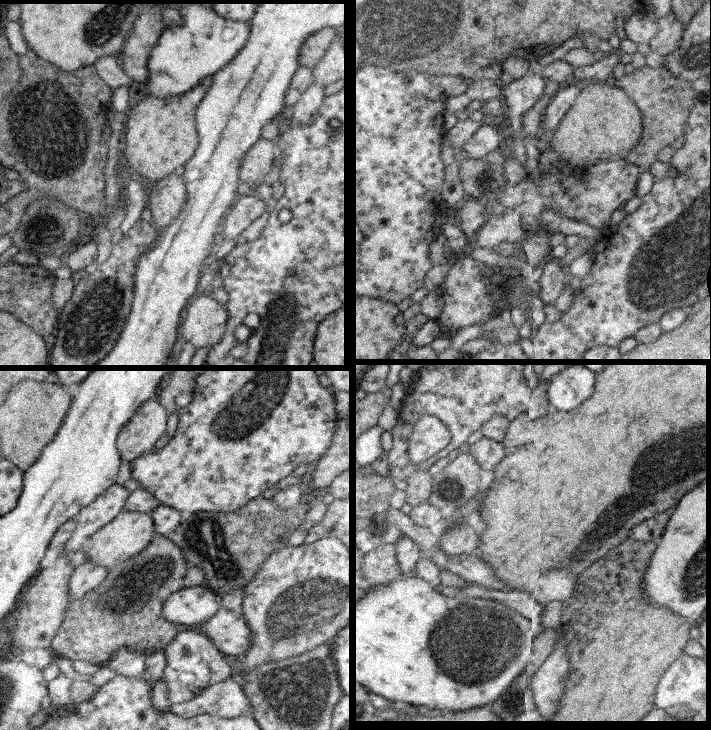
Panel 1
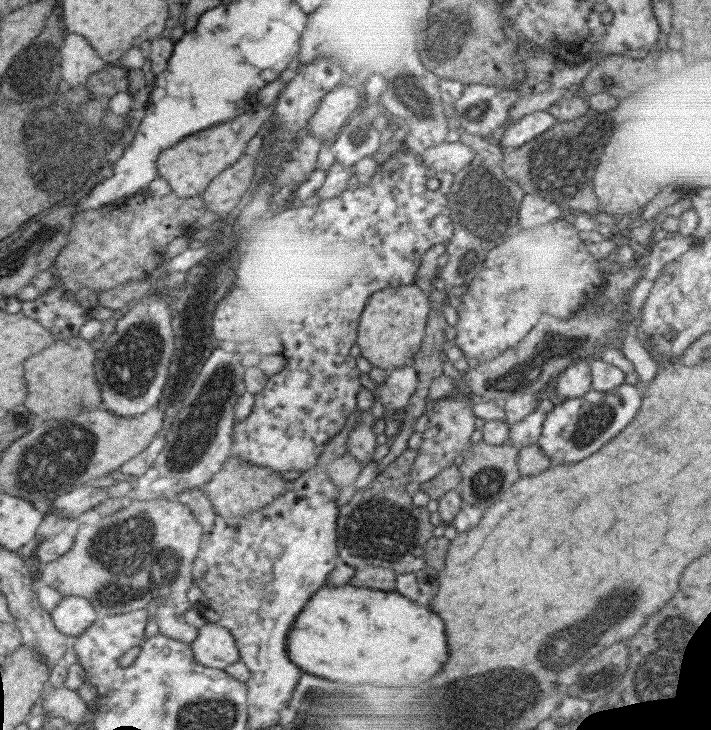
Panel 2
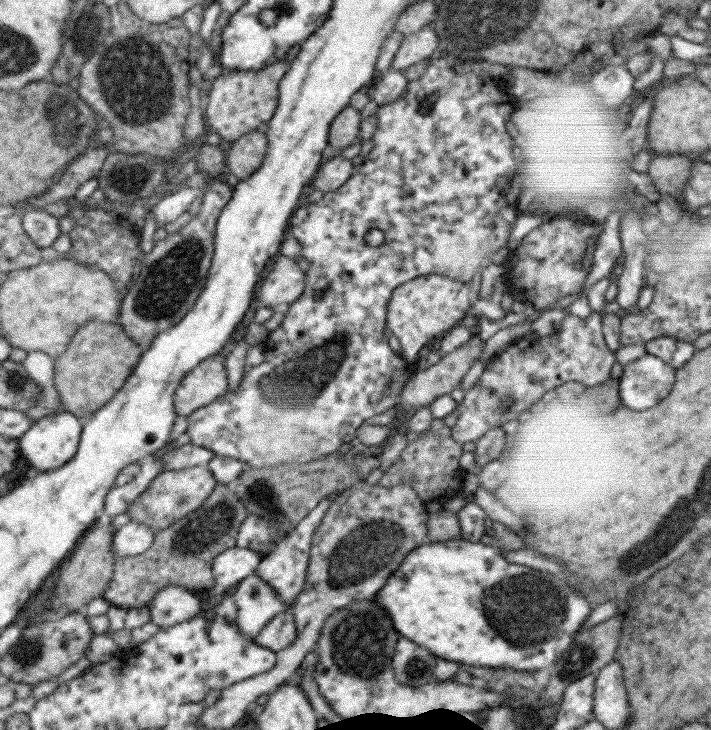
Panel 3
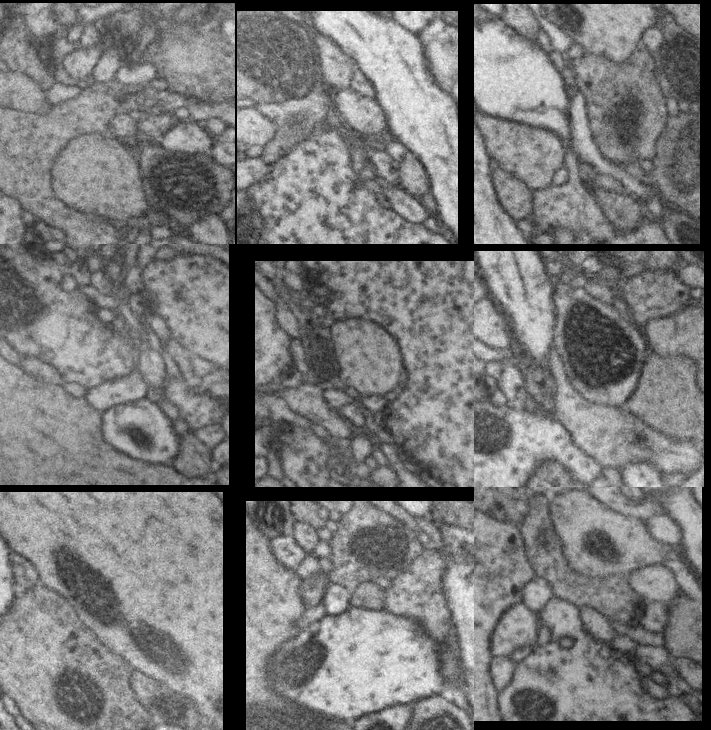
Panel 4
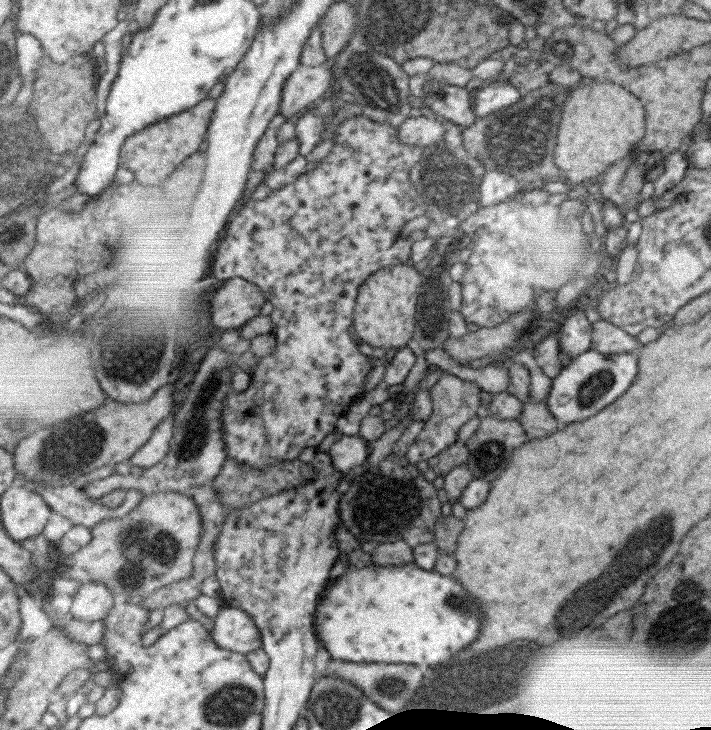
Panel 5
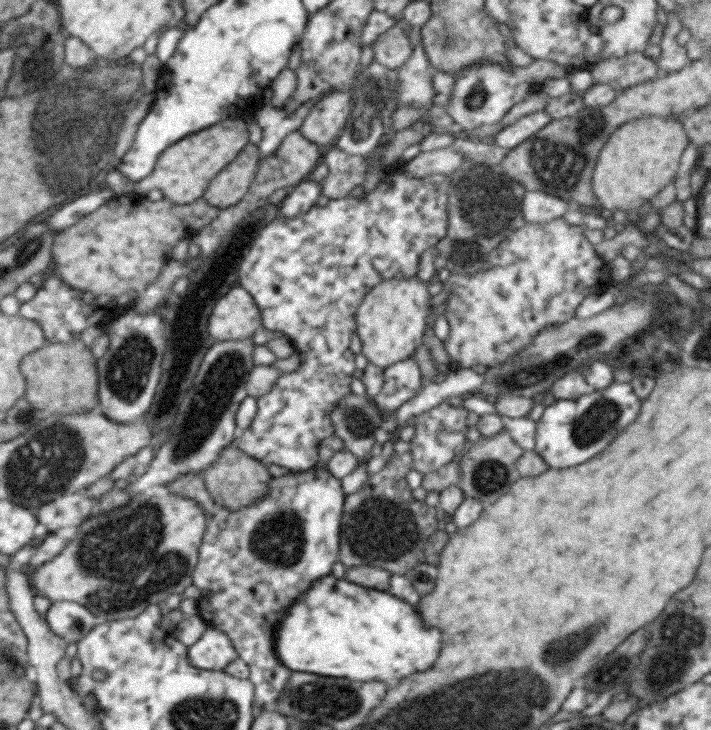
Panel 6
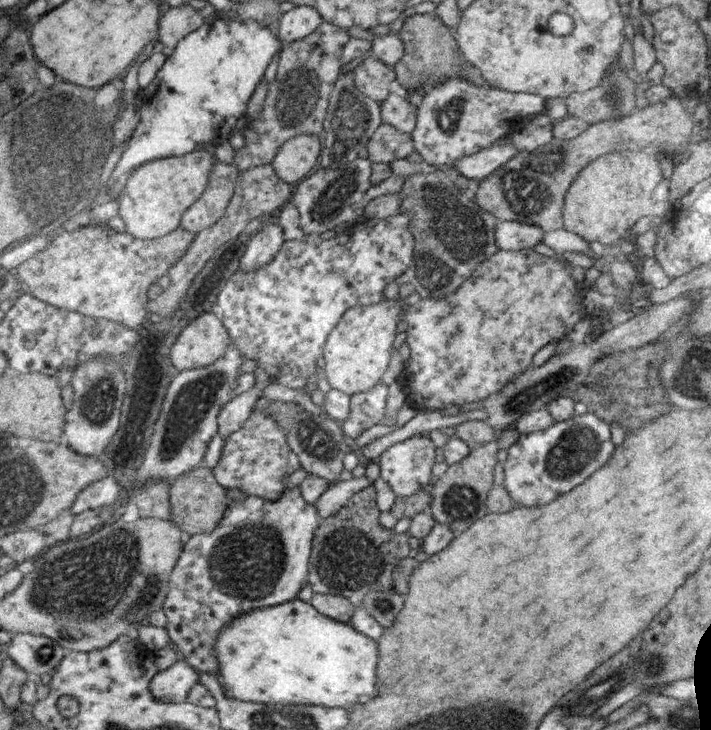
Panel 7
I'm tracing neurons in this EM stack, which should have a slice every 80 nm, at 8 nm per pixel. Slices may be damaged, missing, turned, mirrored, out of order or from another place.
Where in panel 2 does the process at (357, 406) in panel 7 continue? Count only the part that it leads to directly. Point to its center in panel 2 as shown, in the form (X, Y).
(399, 390)

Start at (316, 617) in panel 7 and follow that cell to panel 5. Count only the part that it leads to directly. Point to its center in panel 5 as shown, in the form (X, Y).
(373, 615)

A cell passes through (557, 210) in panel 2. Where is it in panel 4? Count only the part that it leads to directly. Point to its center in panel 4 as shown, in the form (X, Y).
(210, 230)

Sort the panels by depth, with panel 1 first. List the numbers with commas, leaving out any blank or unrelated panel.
1, 3, 4, 5, 2, 6, 7

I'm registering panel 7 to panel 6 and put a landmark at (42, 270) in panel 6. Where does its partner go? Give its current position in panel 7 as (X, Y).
(13, 298)

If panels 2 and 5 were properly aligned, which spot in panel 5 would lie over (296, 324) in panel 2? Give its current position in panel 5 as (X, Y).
(291, 305)

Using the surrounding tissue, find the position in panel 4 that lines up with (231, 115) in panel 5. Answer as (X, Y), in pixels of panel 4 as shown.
(444, 137)

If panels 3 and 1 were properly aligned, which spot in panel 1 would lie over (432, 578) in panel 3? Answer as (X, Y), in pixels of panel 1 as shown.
(369, 616)

